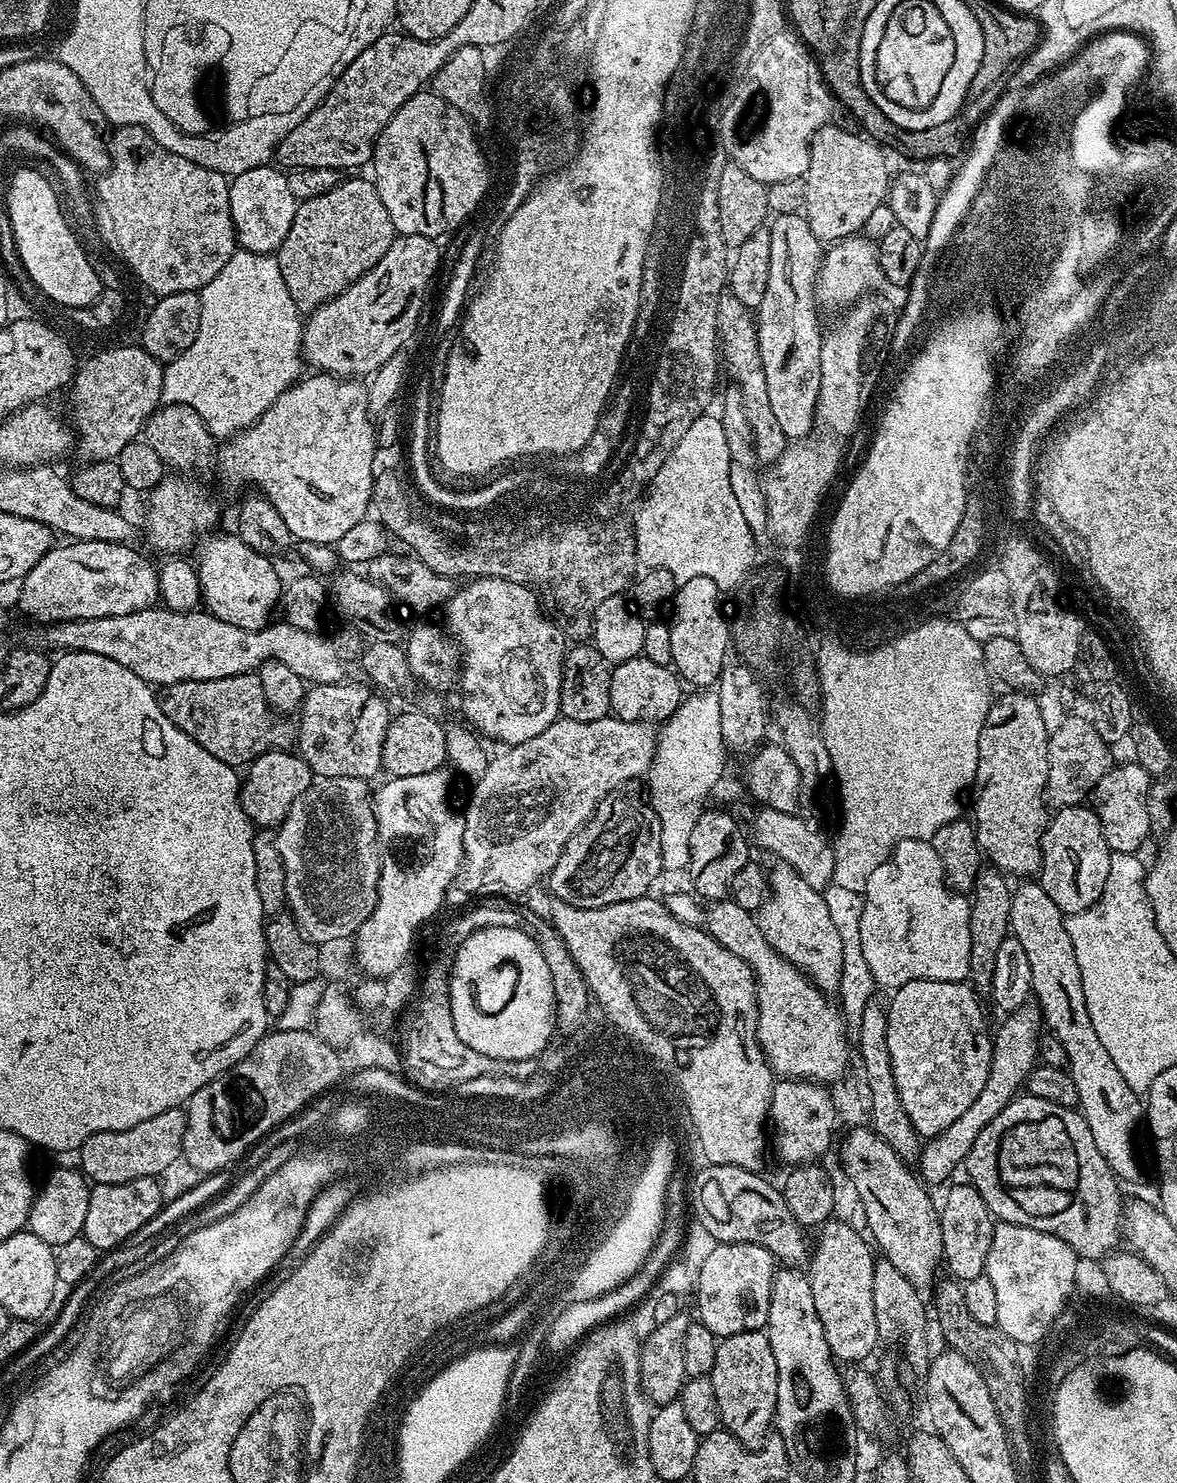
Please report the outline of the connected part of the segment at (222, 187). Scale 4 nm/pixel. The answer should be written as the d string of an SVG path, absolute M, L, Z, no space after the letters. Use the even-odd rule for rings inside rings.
M122 124L113 132L116 133L111 133L110 136L111 163L109 163L107 172L97 179L100 181L96 184L96 192L94 188L95 224L99 232L99 239L103 243L108 243L108 248L114 255L121 256L128 263L129 270L153 292L153 297L159 298L179 292L199 292L212 281L214 274L218 274L218 270L222 270L222 266L226 266L226 262L230 262L230 258L238 250L236 231L230 214L229 177L206 166L198 166L198 162L190 162L190 158L182 158L182 154L174 154L170 150L166 150L166 146L159 144L149 132L138 126Z

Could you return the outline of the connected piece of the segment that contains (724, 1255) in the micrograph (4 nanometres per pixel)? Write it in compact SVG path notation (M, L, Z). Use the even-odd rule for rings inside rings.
M721 1244L711 1251L710 1258L702 1262L701 1274L694 1285L696 1291L696 1308L700 1311L698 1320L706 1325L717 1338L758 1332L767 1325L770 1310L772 1279L776 1276L778 1261L770 1250L757 1244Z

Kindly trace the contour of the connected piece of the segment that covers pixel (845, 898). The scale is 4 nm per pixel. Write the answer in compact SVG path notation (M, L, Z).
M830 884L823 891L826 908L833 919L834 926L837 927L838 934L841 935L843 946L842 978L839 980L837 988L838 1004L840 1013L844 1018L844 1024L849 1035L859 1035L862 1026L862 1015L865 1014L866 1006L873 1001L876 983L870 966L866 963L866 956L862 951L861 924L862 906L864 905L863 895L854 890L843 889L837 884Z

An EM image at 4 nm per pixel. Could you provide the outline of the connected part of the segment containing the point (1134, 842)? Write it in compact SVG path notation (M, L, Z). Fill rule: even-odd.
M1113 763L1102 778L1091 789L1091 807L1095 808L1098 818L1102 822L1102 834L1106 838L1108 848L1112 852L1139 853L1140 847L1152 836L1150 826L1150 810L1148 809L1148 790L1150 774L1141 764Z

